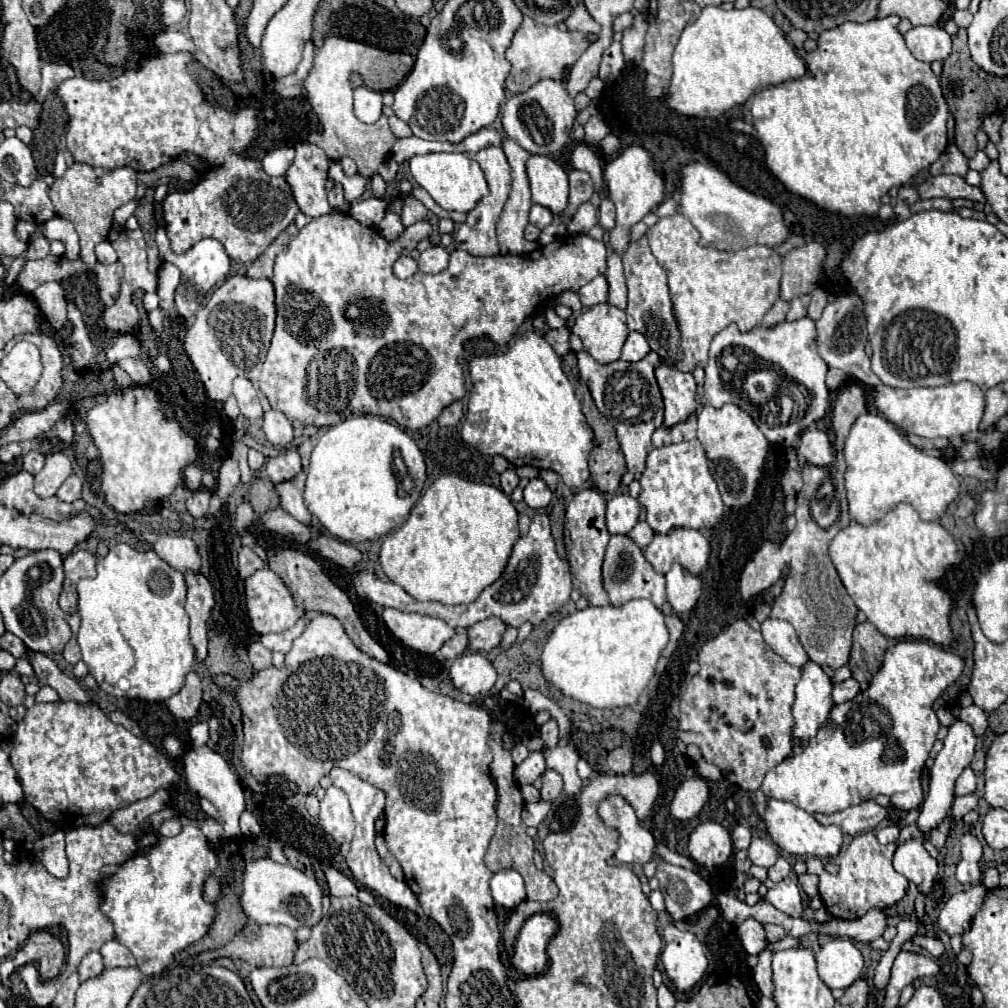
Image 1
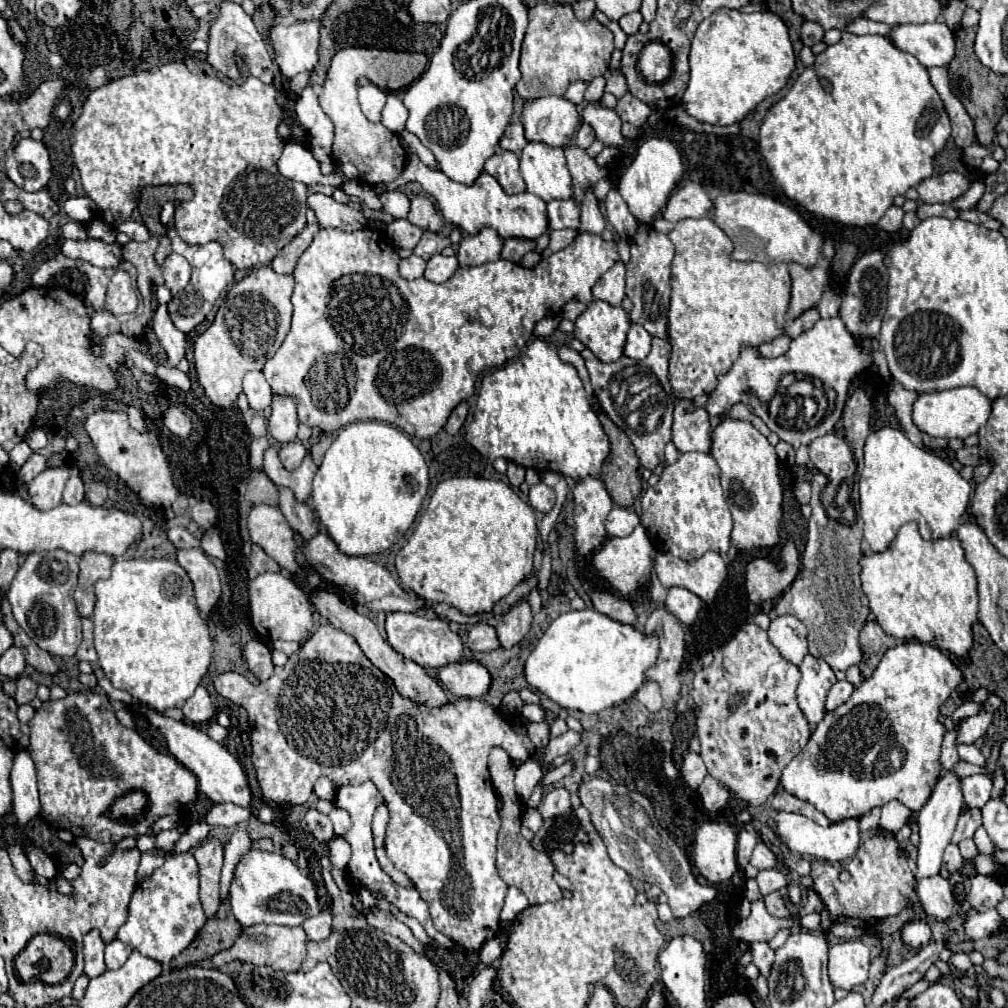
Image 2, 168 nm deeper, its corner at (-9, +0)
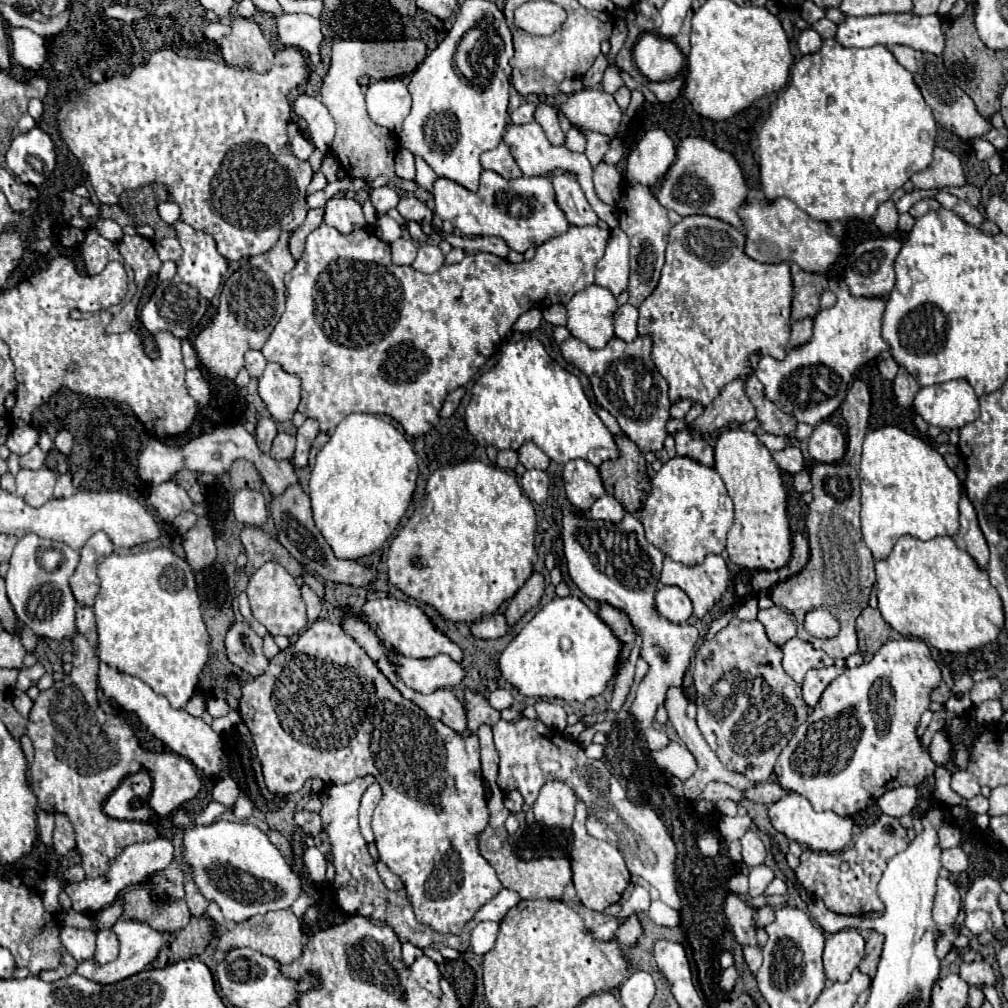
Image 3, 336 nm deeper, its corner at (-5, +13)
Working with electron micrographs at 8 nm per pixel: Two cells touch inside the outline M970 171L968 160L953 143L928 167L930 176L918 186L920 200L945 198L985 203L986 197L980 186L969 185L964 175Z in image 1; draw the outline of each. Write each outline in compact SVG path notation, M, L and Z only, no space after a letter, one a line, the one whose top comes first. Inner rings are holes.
M949 143L942 155L928 167L930 175L954 174L964 177L968 171L967 158L953 143Z
M954 174L930 175L921 185L918 186L920 200L945 198L956 200L970 200L971 203L985 203L986 197L980 186L969 185L964 177Z

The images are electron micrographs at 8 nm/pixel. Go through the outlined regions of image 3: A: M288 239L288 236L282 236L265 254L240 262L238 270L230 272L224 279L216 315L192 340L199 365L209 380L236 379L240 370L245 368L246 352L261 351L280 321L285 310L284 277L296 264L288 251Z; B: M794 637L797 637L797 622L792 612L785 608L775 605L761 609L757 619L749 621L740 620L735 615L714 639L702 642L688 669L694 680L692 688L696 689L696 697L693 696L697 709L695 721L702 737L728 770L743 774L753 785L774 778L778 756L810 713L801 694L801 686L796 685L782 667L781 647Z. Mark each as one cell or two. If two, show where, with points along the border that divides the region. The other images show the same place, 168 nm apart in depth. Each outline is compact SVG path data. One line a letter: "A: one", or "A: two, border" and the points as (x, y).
A: one
B: two, border (757, 618), (766, 631), (767, 636), (781, 646)

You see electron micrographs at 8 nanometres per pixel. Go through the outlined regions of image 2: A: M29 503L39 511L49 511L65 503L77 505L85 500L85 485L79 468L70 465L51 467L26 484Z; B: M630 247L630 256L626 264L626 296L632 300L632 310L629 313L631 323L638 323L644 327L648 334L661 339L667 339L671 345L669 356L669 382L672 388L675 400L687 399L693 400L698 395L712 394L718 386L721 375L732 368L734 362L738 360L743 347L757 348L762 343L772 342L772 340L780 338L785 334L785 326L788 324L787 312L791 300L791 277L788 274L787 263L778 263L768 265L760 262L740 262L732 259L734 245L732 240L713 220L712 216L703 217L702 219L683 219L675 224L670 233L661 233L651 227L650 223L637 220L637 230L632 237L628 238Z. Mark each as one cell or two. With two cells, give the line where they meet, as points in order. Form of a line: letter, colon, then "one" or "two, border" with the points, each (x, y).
A: two, border (70, 467), (61, 495), (61, 502)
B: two, border (667, 234), (674, 248), (670, 263), (670, 293), (665, 326), (667, 338)

